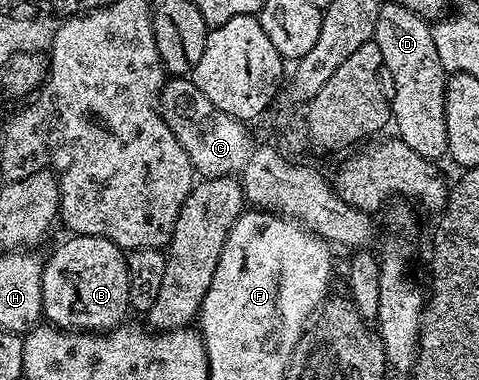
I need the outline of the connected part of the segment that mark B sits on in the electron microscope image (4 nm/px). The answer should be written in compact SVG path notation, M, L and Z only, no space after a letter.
M74 234L66 237L66 242L43 265L43 300L41 312L46 323L58 326L60 330L78 332L104 332L113 330L126 321L125 313L130 313L129 289L127 288L126 251L120 250L111 240L99 236Z

